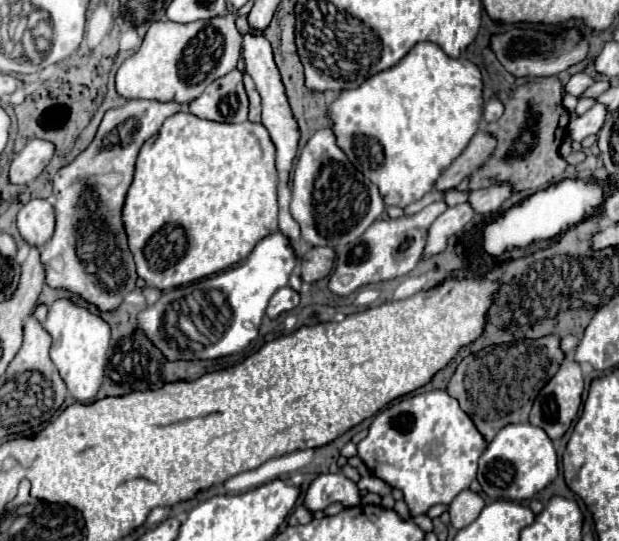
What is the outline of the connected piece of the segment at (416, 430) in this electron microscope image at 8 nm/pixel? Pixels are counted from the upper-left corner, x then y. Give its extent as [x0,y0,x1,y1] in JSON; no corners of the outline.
[358,390,486,516]

